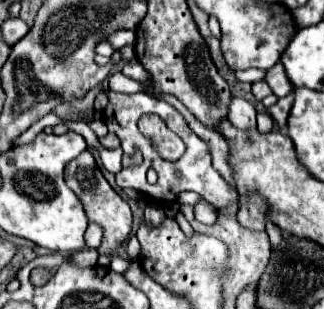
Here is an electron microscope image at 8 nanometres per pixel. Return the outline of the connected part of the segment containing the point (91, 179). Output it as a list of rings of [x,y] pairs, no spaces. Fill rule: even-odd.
[[[83,151],[79,157],[75,157],[75,159],[71,159],[67,163],[67,167],[65,167],[65,183],[73,189],[73,193],[83,203],[83,209],[85,209],[85,215],[87,215],[89,223],[97,223],[103,229],[103,239],[101,239],[101,245],[99,245],[99,253],[101,255],[117,253],[121,249],[121,245],[127,241],[127,237],[131,235],[131,227],[133,227],[131,209],[113,191],[113,187],[103,179],[103,173],[99,171],[91,151]]]

